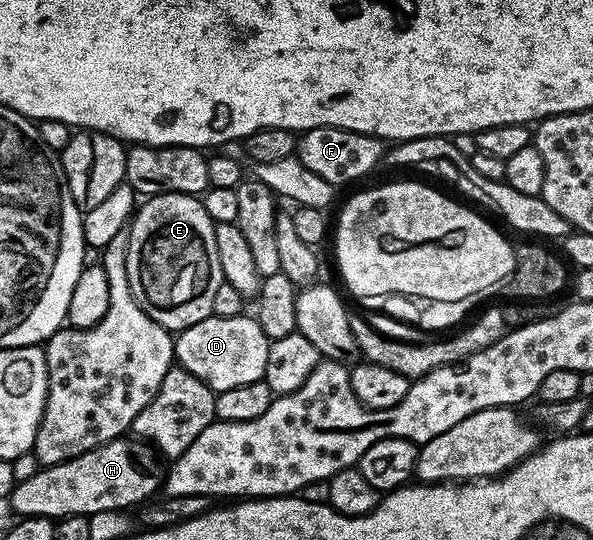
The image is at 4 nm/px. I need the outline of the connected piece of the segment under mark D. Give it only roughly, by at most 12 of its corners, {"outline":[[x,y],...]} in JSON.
{"outline":[[212,314],[177,332],[174,358],[215,393],[266,377],[257,318]]}

